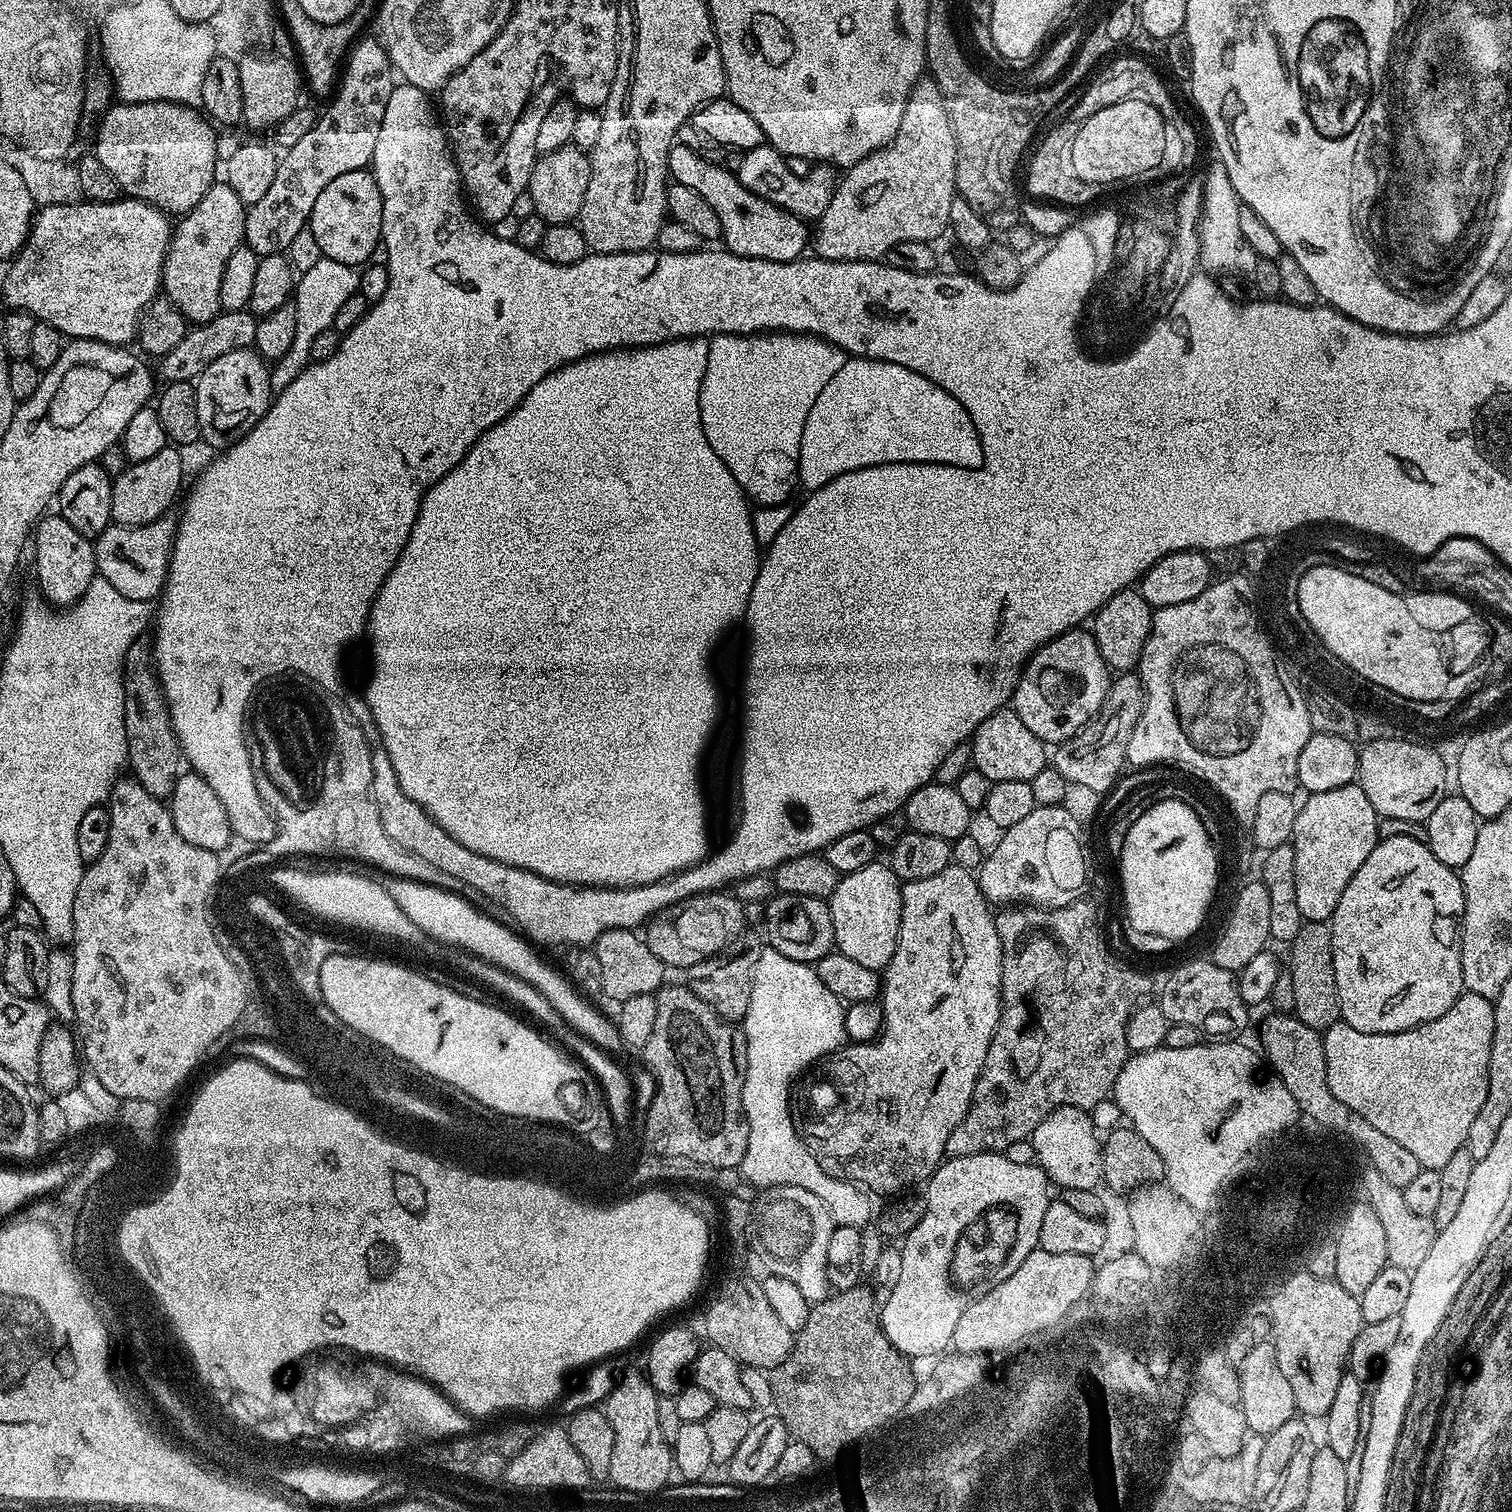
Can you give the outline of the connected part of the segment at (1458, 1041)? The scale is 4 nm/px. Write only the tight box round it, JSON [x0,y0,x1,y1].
[1323,990,1495,1170]

